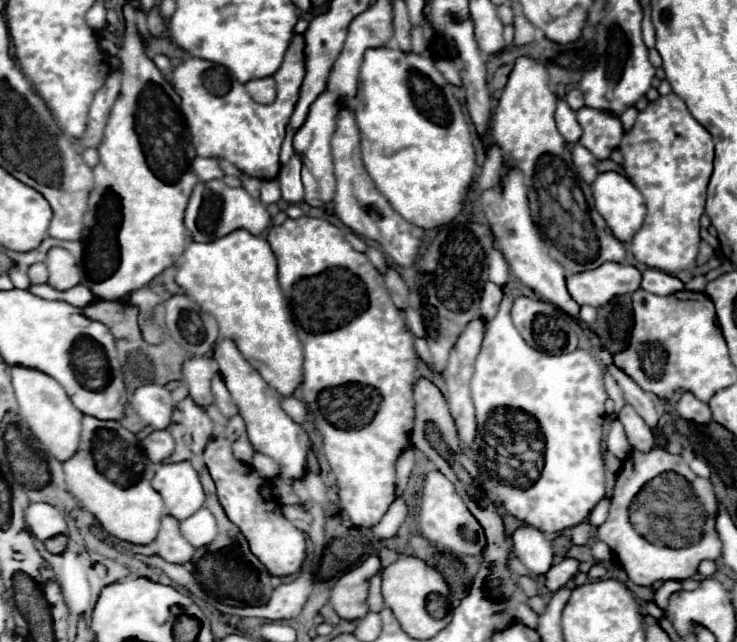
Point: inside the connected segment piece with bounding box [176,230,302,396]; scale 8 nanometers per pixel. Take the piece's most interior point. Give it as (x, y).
(235, 279)

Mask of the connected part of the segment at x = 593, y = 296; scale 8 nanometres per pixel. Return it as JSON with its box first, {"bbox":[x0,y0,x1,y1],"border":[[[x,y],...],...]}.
{"bbox":[566,262,642,306],"border":[[[606,262],[596,270],[586,270],[582,274],[574,274],[566,278],[568,292],[578,304],[588,306],[604,306],[614,296],[630,294],[640,288],[642,272],[630,264]]]}

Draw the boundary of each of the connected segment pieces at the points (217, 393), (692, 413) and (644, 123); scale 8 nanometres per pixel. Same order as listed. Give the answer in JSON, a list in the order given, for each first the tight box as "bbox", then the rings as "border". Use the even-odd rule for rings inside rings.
[{"bbox":[212,372,232,416],"border":[[[216,372],[214,382],[212,382],[212,392],[214,392],[214,404],[222,410],[224,416],[232,416],[232,402],[230,402],[230,392],[226,390],[226,384],[222,382],[222,376]]]},{"bbox":[674,392,710,424],"border":[[[682,392],[682,396],[678,398],[678,402],[674,404],[676,410],[680,412],[682,418],[698,422],[698,424],[708,424],[710,418],[710,408],[706,402],[700,402],[694,394],[690,392]]]},{"bbox":[620,92,714,274],"border":[[[674,92],[660,96],[638,114],[630,132],[624,134],[620,142],[620,152],[624,156],[624,174],[632,180],[632,184],[640,190],[646,200],[646,218],[640,230],[630,240],[630,252],[634,258],[648,268],[658,268],[668,274],[676,274],[678,270],[686,270],[698,254],[700,244],[700,216],[704,214],[706,202],[706,186],[710,182],[710,174],[714,170],[714,140],[712,134],[688,112],[688,106]]]}]

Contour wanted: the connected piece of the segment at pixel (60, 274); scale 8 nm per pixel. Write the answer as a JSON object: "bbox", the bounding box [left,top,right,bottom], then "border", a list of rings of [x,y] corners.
{"bbox":[46,248,80,290],"border":[[[50,248],[46,256],[48,266],[48,284],[56,290],[70,290],[80,284],[80,268],[74,256],[64,248]]]}

